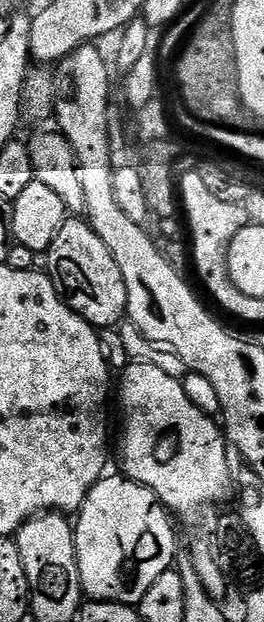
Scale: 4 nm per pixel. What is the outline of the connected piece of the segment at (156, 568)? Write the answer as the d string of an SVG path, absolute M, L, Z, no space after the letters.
M123 474L112 475L105 475L92 487L74 520L80 584L88 600L113 600L136 606L146 590L150 590L150 586L154 586L154 582L158 582L158 578L173 567L178 556L176 532L172 529L173 517L149 488L129 480Z

